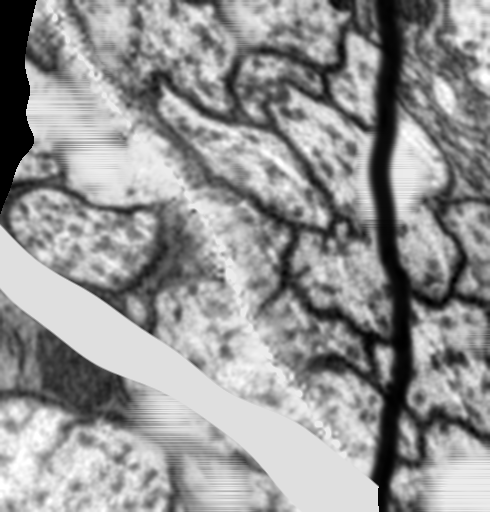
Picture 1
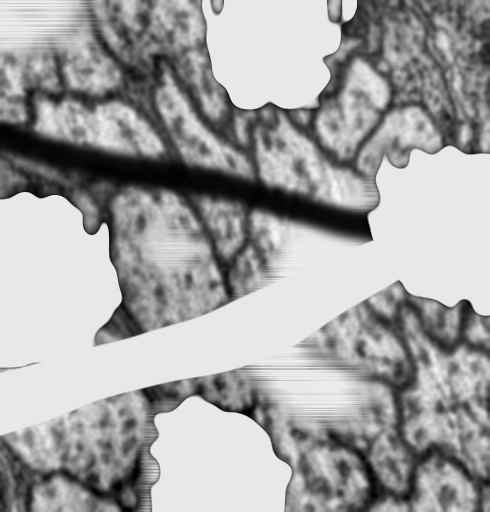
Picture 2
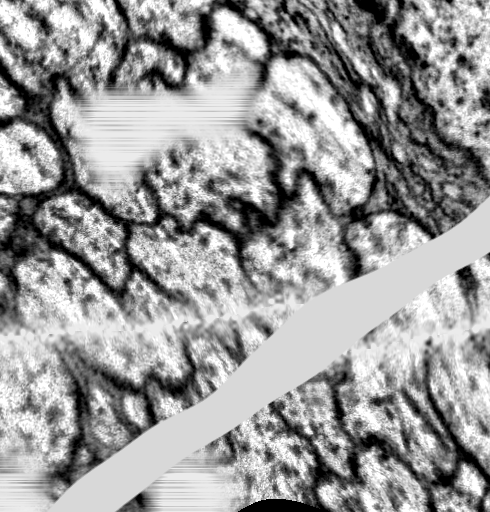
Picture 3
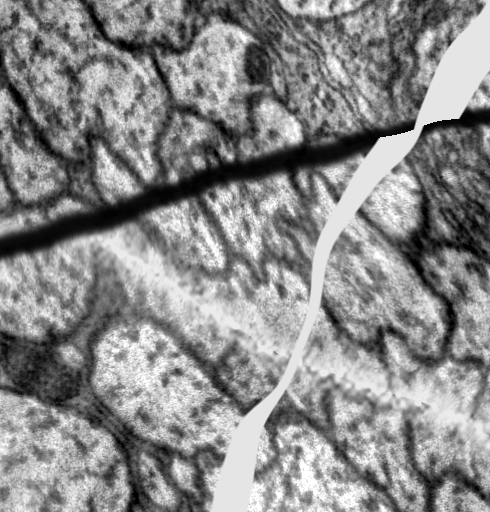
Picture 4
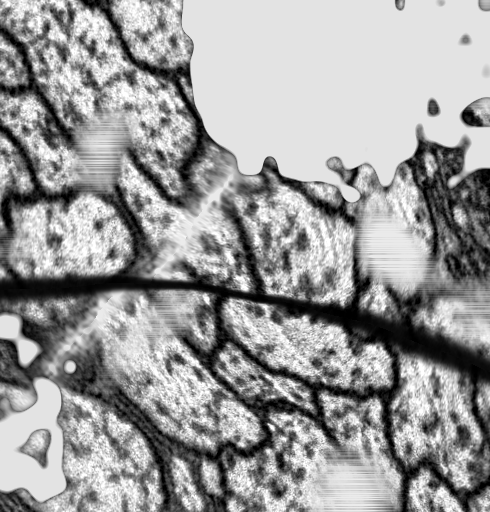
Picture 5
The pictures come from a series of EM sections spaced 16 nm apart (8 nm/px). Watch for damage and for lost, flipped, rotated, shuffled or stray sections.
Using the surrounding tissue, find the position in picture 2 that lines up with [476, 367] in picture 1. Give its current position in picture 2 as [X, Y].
[477, 415]

